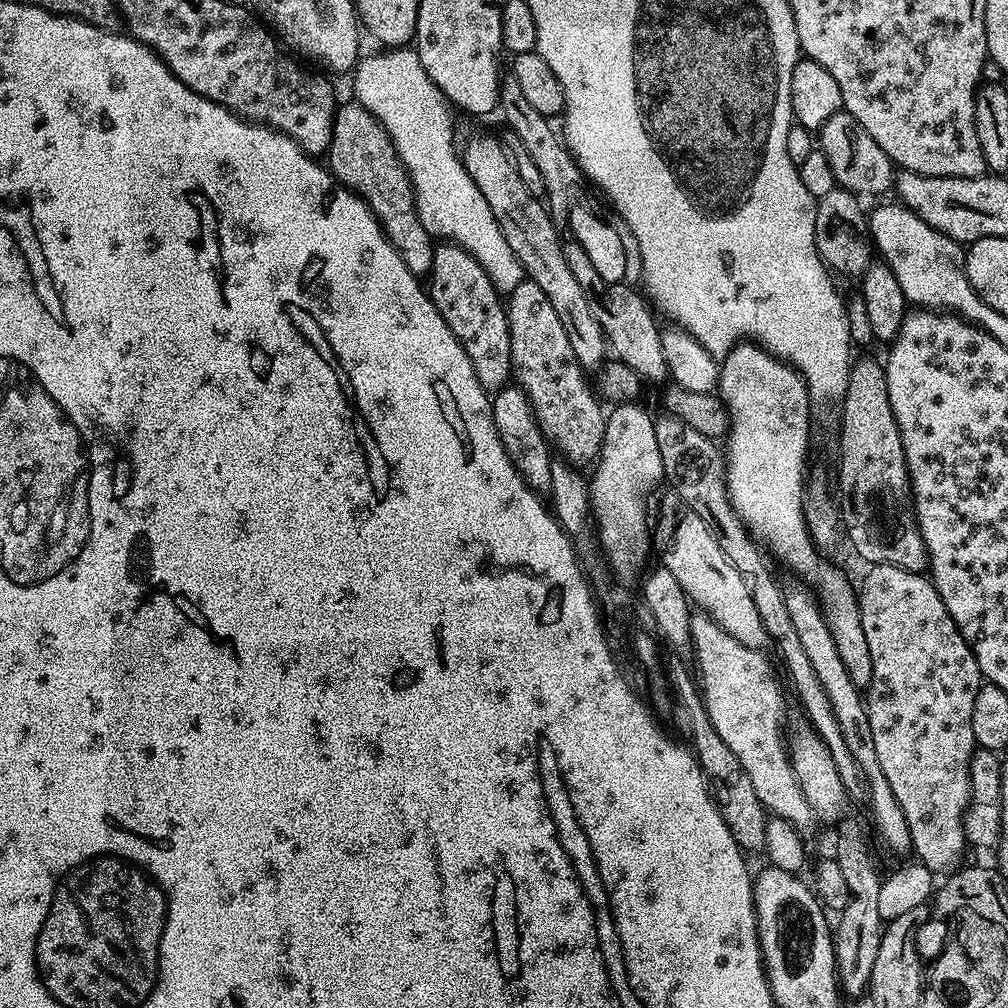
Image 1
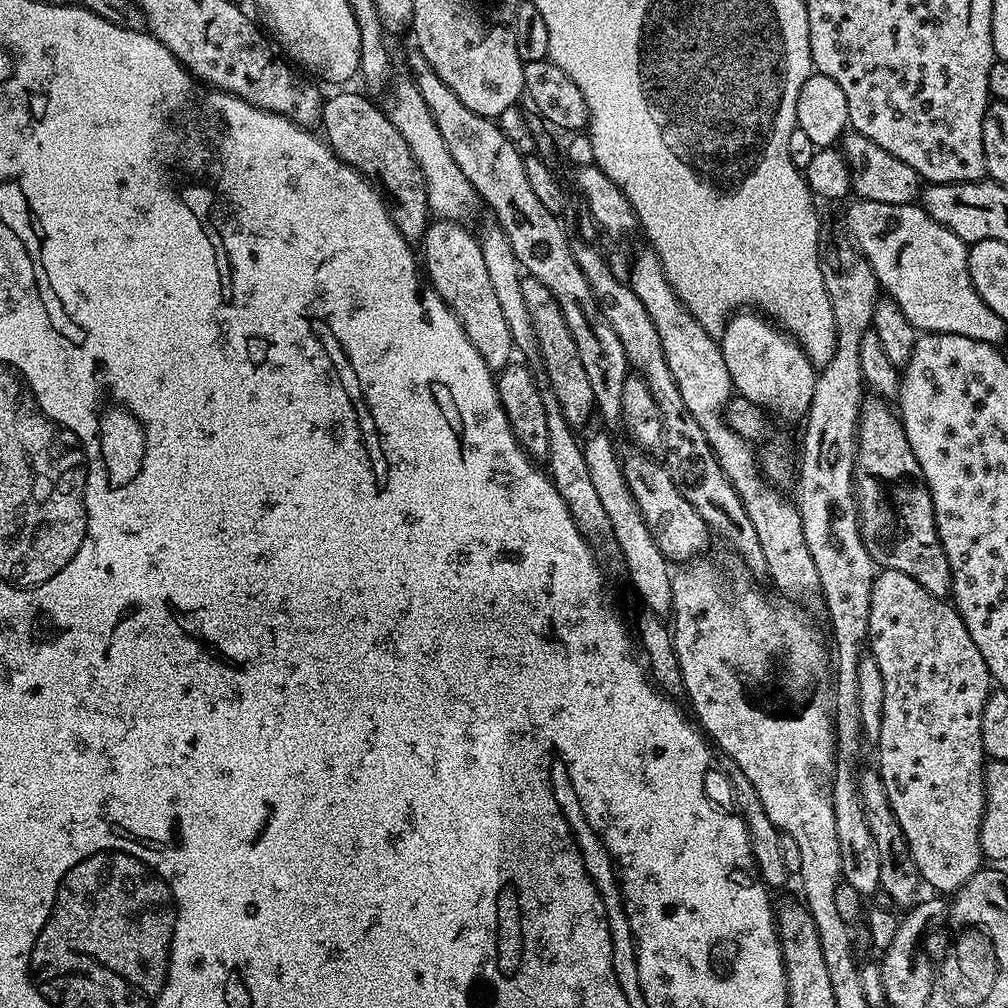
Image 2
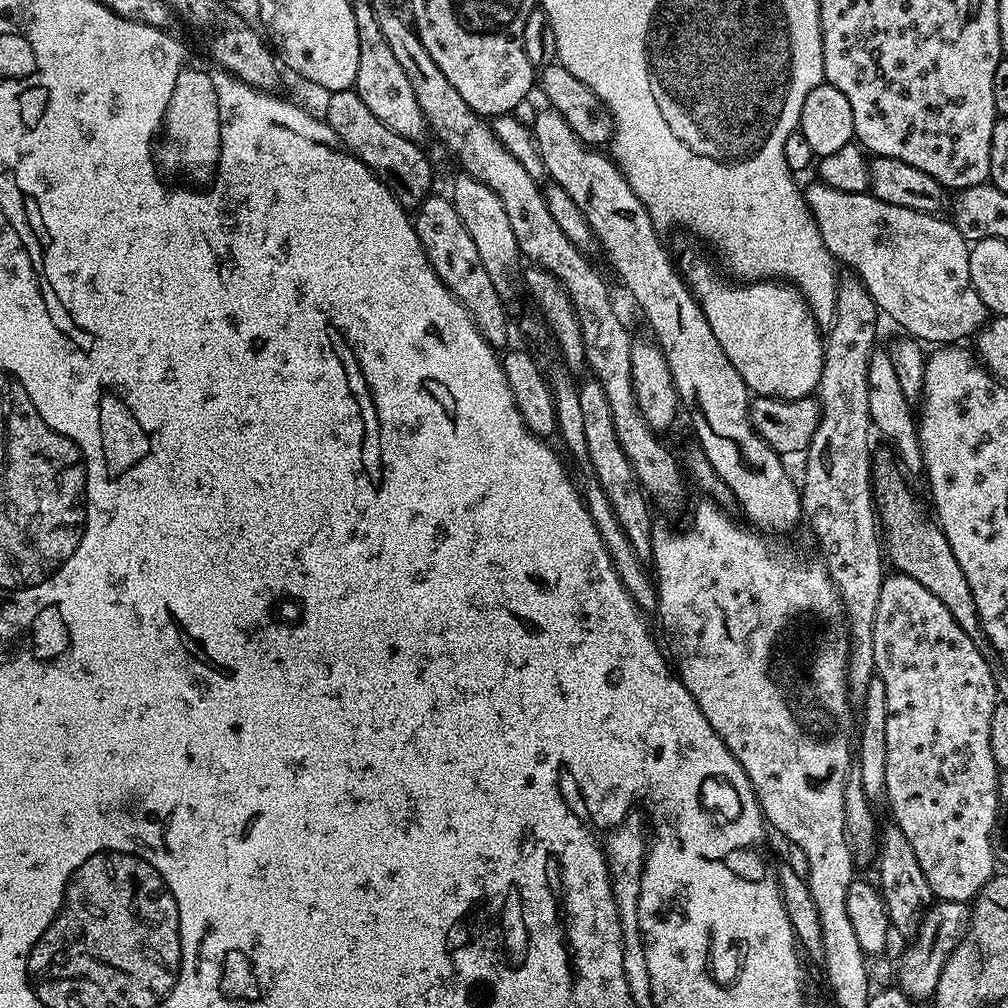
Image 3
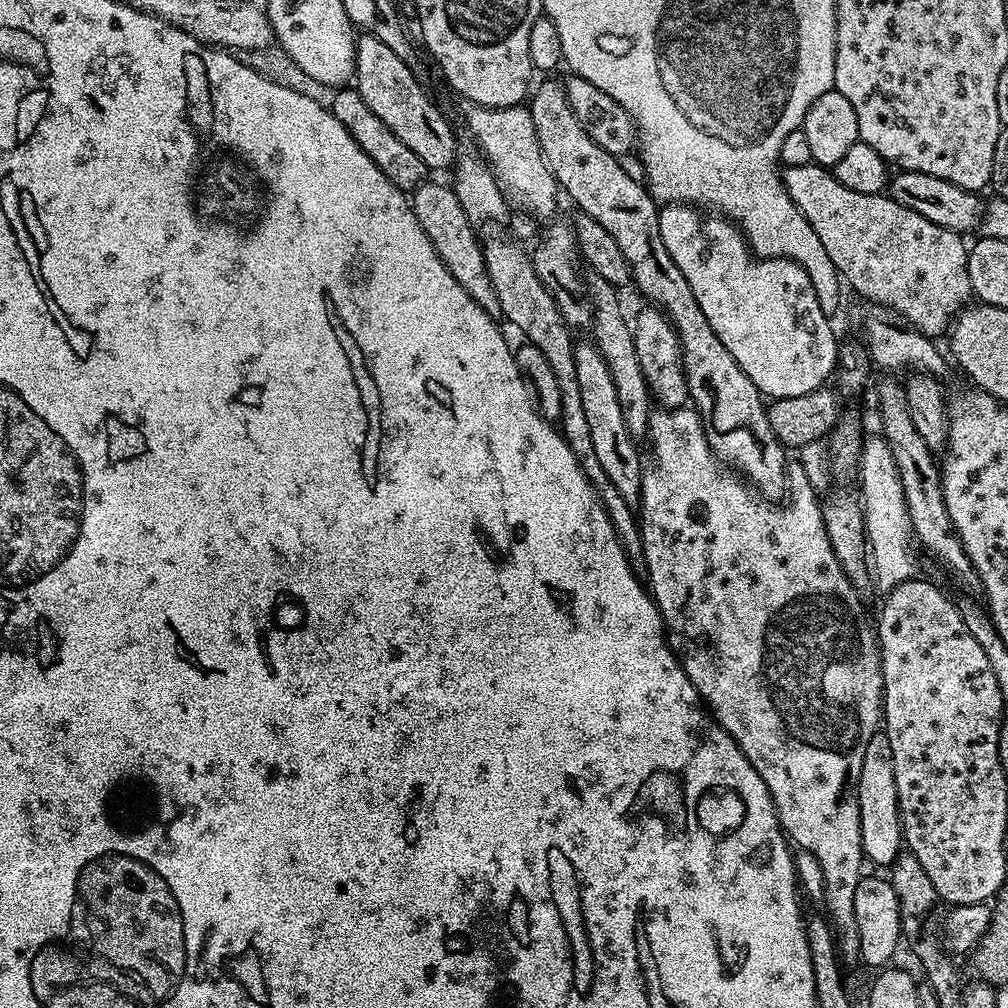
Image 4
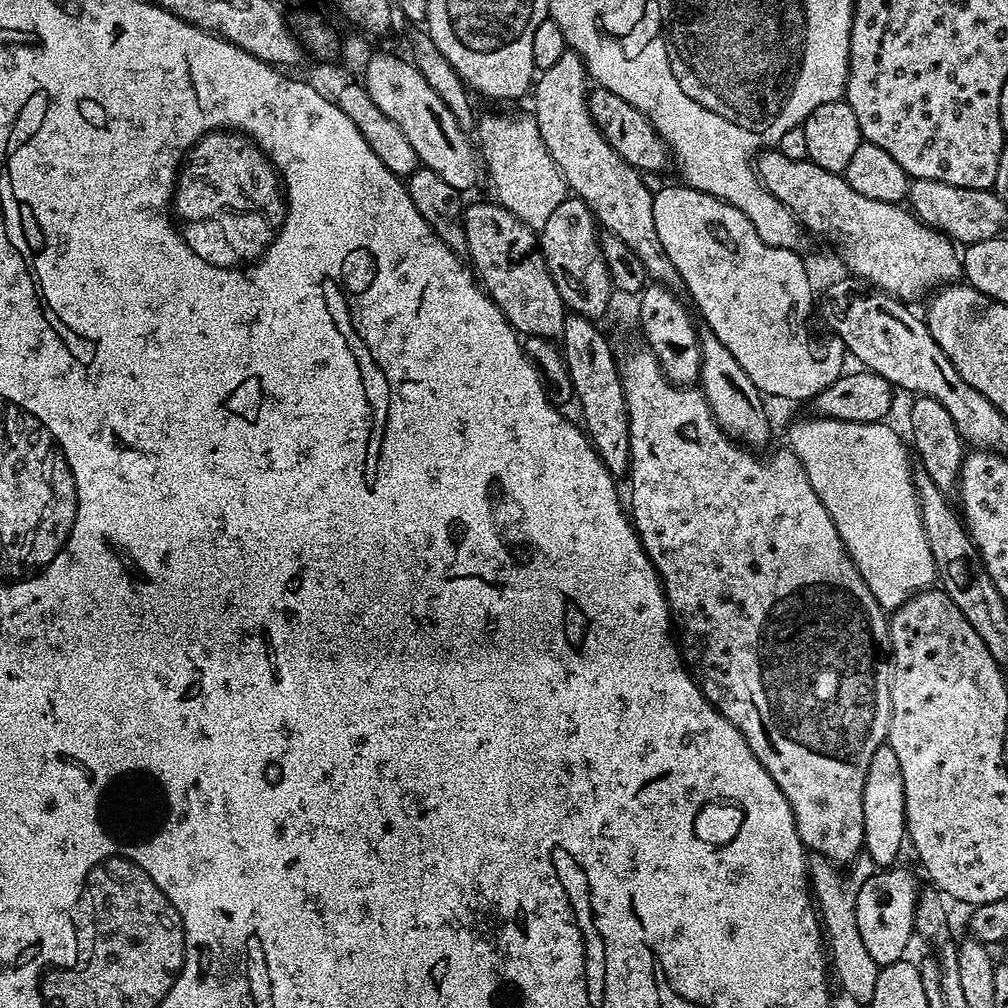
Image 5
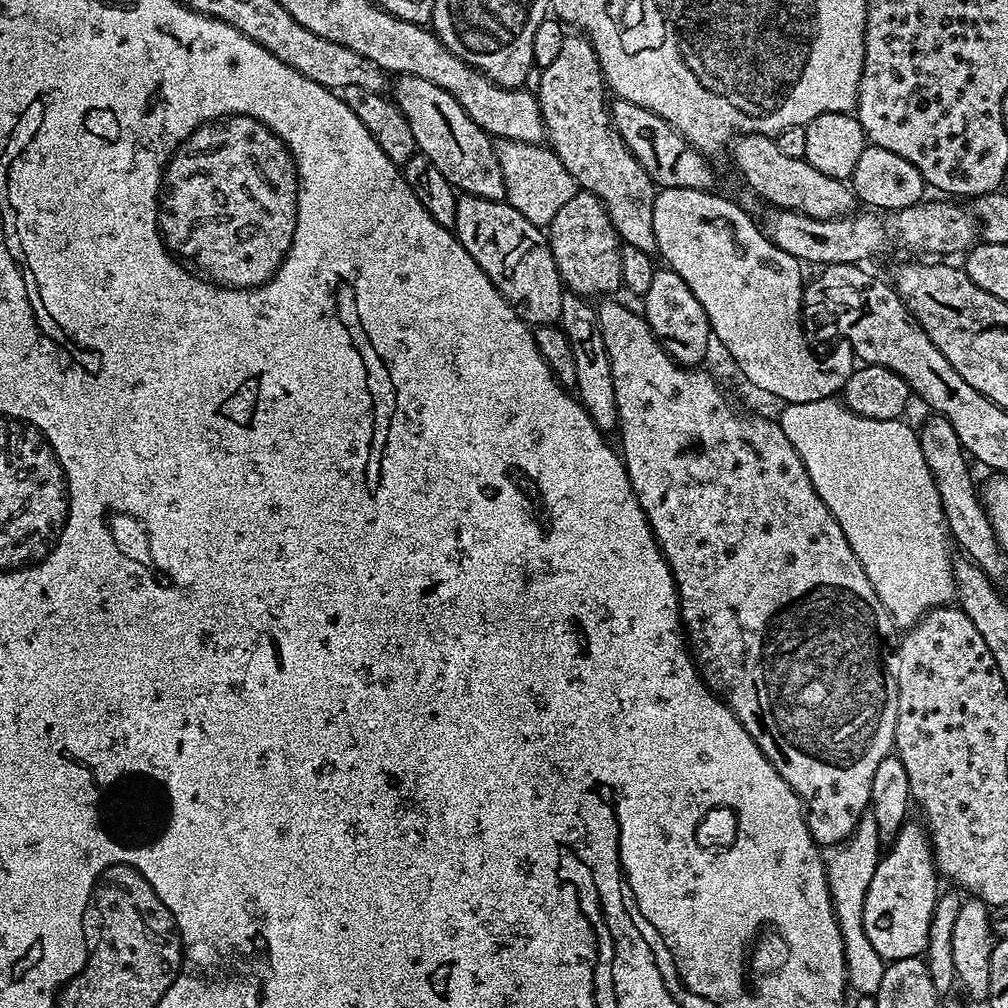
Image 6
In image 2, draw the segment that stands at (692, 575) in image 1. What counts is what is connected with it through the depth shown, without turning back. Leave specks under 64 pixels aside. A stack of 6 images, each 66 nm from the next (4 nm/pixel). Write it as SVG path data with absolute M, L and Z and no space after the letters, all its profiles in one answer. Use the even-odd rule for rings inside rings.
M635 450L622 460L625 482L628 483L645 518L646 526L658 542L658 550L669 562L692 562L701 555L700 551L708 544L710 533L702 514L682 498L682 490L674 486L674 478L670 478L670 470L659 459L656 460L644 450Z

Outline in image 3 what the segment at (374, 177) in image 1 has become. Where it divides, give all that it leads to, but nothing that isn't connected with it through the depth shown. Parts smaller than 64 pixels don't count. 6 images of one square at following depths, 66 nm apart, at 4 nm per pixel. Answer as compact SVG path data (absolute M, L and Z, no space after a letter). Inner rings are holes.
M352 88L331 93L327 99L328 105L325 106L324 112L322 111L323 119L327 120L328 125L334 130L334 134L338 134L344 147L349 152L353 152L390 189L396 201L405 210L419 209L422 201L433 191L432 164L428 161L427 154L419 148L421 145L417 141L406 139L402 134L394 134L394 130L390 130L390 126L386 126L386 122L382 122L382 118L376 117L370 110L370 106L366 106L366 102L362 102L360 95Z

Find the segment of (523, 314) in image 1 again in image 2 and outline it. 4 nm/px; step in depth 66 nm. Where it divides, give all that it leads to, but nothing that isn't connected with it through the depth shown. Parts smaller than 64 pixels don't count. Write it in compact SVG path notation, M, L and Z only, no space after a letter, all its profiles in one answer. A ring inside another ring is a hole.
M525 275L521 288L523 301L526 302L526 309L533 320L541 360L553 384L554 393L558 396L562 414L571 426L584 424L594 416L594 390L590 390L590 381L586 379L582 358L578 358L578 346L574 346L574 334L570 334L570 326L566 326L566 318L562 318L562 306L558 306L554 294L550 294L550 290L542 286L538 278Z

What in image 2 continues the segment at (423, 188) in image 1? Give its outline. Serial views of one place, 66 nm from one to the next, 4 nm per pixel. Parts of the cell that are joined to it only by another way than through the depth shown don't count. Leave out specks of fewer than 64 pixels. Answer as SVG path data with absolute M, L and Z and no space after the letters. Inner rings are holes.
M404 78L393 86L392 108L387 109L387 114L394 122L398 134L406 138L406 146L410 146L410 154L414 154L426 178L431 215L442 220L463 221L463 216L472 208L472 200L477 199L476 191L472 189L470 182L466 182L466 174L458 170L454 158L450 158L450 150L446 150L446 142L442 142L442 134L438 134L438 126L422 94L418 94L418 86L411 79Z

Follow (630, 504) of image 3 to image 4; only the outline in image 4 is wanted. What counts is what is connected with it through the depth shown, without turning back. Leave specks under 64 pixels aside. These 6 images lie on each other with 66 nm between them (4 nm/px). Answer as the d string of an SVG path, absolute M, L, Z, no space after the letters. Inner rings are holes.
M590 340L577 341L574 344L573 356L583 411L589 425L595 455L608 480L612 482L612 486L620 492L620 496L624 497L629 504L637 503L644 464L641 453L639 456L635 446L637 443L629 433L625 418L622 417L621 402L618 401L618 392L614 387L609 367L606 366L605 359L602 358L596 344Z

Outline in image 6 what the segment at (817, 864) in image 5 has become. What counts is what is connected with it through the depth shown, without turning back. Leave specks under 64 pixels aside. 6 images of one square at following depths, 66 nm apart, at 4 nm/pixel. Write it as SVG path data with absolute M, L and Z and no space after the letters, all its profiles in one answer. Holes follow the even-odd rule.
M865 814L849 839L842 844L825 847L822 852L828 889L832 895L832 909L842 934L848 986L853 993L856 991L858 995L868 998L875 997L886 965L878 950L874 950L870 938L866 938L866 926L862 926L862 906L866 906L866 890L870 890L870 878L874 878L874 870L878 870L882 855L880 839L882 833L878 822L871 814Z

